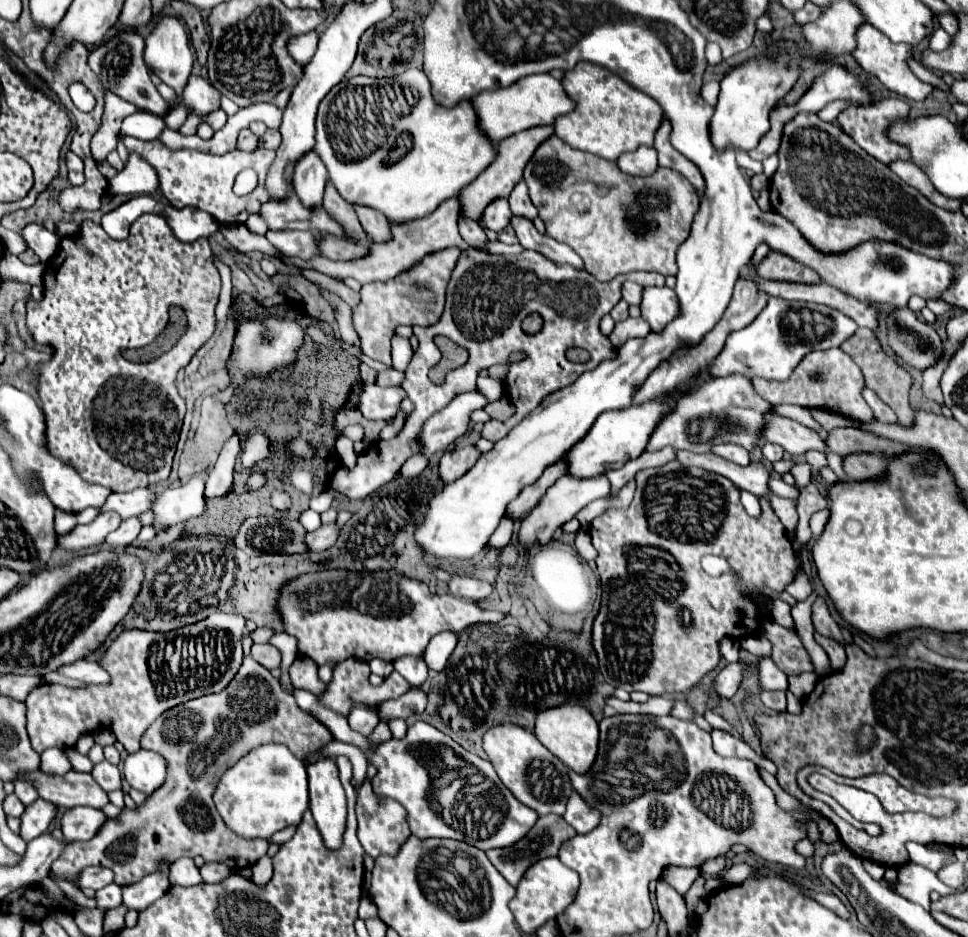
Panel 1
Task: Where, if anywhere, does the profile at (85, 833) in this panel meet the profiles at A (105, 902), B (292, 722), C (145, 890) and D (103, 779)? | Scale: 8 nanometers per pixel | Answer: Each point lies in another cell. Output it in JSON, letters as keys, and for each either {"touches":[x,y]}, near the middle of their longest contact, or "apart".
{"A":"apart","B":{"touches":[92,836]},"C":"apart","D":"apart"}

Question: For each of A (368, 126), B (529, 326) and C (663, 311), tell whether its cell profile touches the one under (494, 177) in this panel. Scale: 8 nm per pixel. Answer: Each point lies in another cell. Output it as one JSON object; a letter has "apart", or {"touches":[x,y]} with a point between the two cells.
{"A":{"touches":[481,171]},"B":"apart","C":"apart"}

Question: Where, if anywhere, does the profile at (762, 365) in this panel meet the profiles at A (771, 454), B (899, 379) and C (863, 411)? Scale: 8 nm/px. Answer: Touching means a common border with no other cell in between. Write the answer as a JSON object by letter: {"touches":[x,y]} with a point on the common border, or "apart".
{"A":"apart","B":{"touches":[849,337]},"C":{"touches":[796,366]}}

